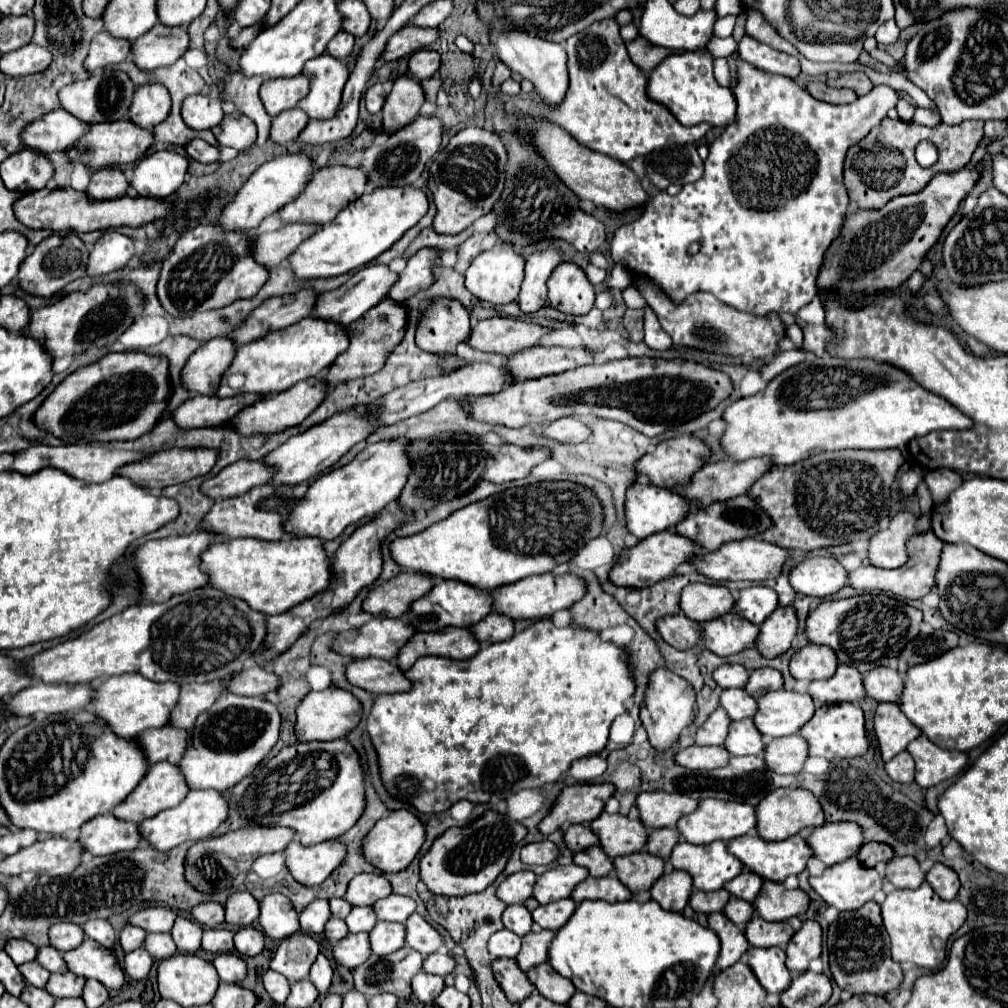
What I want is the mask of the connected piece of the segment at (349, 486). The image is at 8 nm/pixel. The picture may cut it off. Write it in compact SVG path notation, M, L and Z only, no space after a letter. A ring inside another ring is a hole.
M383 439L367 445L351 463L325 473L309 487L305 497L289 515L285 531L289 531L293 537L311 535L327 541L339 537L347 525L379 513L391 501L397 501L397 495L401 495L409 471L413 471L409 449L411 441L399 439Z

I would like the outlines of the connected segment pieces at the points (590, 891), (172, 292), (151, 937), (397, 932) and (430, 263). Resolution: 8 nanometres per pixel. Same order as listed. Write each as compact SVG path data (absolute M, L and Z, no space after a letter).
M611 875L601 877L601 879L587 877L571 893L571 899L575 899L577 903L583 899L603 899L603 901L615 903L615 901L629 901L631 897L633 893L625 889L625 885L617 877L611 877Z
M201 223L187 229L177 239L171 255L165 257L157 283L157 295L165 311L173 317L187 317L257 295L269 279L269 271L249 255L249 247L251 239L245 239L245 235L221 235L217 225Z
M147 933L143 947L153 955L155 961L167 959L177 953L177 947L173 943L171 933Z
M377 921L369 937L371 937L371 951L375 955L389 955L405 945L405 925Z
M425 247L425 249L417 251L409 259L399 281L391 287L389 297L397 303L403 303L405 299L413 297L417 291L431 287L435 283L433 267L435 267L435 261L439 255L441 255L441 249L435 249L435 247Z

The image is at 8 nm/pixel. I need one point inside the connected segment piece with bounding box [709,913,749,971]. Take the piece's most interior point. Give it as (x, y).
(733, 943)

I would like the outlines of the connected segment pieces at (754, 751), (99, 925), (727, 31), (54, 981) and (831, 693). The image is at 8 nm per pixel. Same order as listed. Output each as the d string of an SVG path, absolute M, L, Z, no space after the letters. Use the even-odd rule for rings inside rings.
M751 719L733 721L725 747L731 755L763 755L765 737L753 727Z
M91 919L89 923L83 925L83 931L87 937L95 939L103 947L111 949L115 945L115 931L107 919Z
M727 15L723 19L717 19L717 23L715 23L715 37L731 35L733 27L735 27L735 21L737 21L737 15Z
M71 971L51 973L45 989L51 995L55 995L57 999L63 999L63 997L81 997L85 981L87 979L81 979L81 975L73 975Z
M839 665L837 673L827 681L813 681L809 685L809 695L817 703L839 703L839 701L859 701L865 697L865 687L861 683L861 673L855 667Z

